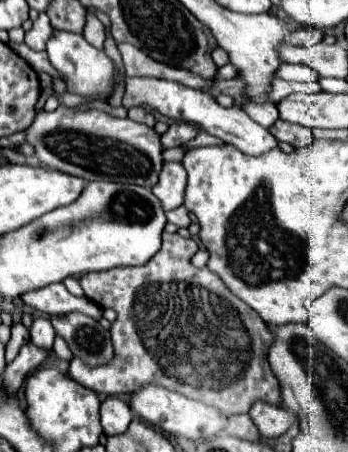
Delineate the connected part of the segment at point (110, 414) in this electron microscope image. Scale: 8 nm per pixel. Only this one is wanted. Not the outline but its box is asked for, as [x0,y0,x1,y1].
[101,397,133,435]

